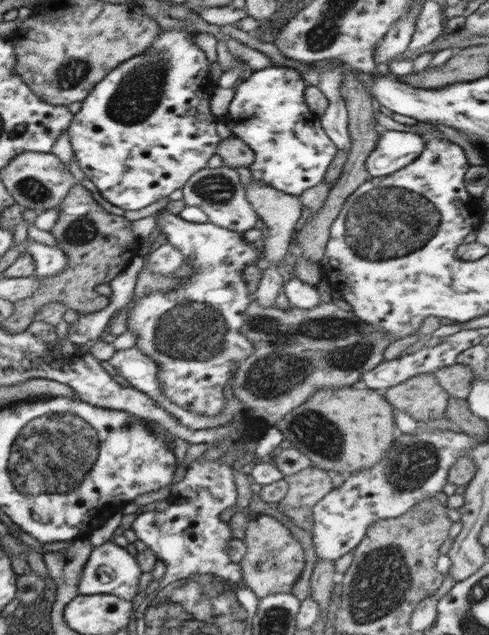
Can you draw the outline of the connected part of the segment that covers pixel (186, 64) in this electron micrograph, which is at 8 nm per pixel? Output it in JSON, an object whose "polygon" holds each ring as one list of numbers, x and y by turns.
{"polygon":[[184,28,159,31,158,37,151,43,147,51,129,58,129,60,121,63,118,67,110,70,106,77,89,91,89,94,82,100,80,110,73,115,67,133,74,157,82,173,95,184,107,202,118,208,123,208,125,211,146,208,159,199,169,196,175,190,181,189,188,181,188,178,191,178,192,174,207,166,207,161,213,154,216,154,218,144,222,141,216,129,216,123,219,119,210,111,212,91,213,83,209,74,209,62,203,50,195,45,195,32,189,32,189,30]]}

